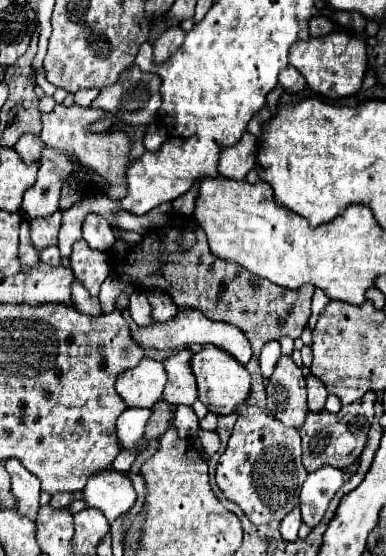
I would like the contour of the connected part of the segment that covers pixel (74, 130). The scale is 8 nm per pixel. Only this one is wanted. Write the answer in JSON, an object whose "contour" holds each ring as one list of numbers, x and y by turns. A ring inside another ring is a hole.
{"contour":[[58,104,54,108,54,112,42,114,42,132,40,138,48,148,56,148,56,150,64,150,64,152,74,152,78,156,78,160,98,172,102,178,112,182,112,188,104,190,110,198,120,200,126,194,126,168,128,168,128,150,130,150,130,140,124,132,88,132,88,126,96,120,102,118,102,110,94,110,94,108,80,108,80,106,62,106]]}

